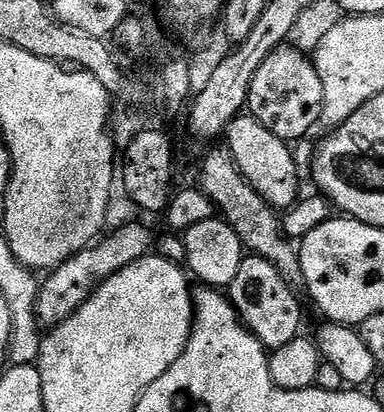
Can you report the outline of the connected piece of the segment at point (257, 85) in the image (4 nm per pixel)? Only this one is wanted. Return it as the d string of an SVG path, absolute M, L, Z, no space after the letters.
M289 46L276 47L267 61L259 65L259 73L255 73L251 81L247 111L255 117L255 121L259 121L259 125L271 129L275 137L294 141L303 138L313 126L321 123L323 81L312 58Z

